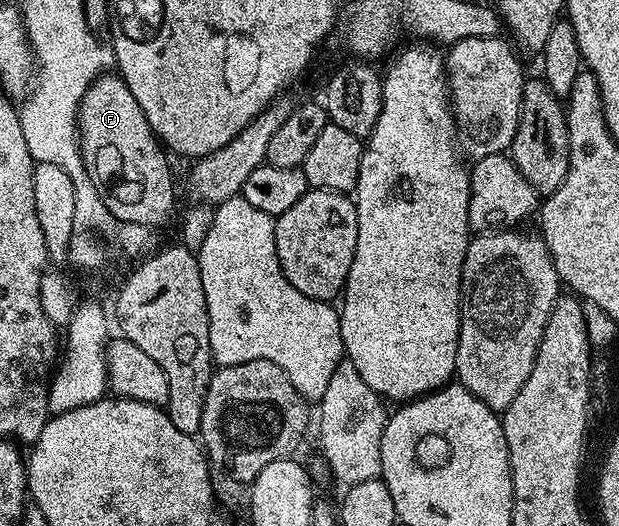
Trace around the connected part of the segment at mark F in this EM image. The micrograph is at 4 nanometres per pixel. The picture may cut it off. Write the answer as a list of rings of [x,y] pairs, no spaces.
[[[104,74],[85,90],[79,103],[79,149],[93,186],[97,186],[105,206],[116,218],[127,224],[148,226],[163,224],[170,218],[175,208],[175,180],[171,177],[168,153],[149,126],[141,106],[137,106],[137,98],[129,94],[129,86],[125,86],[122,76]]]

